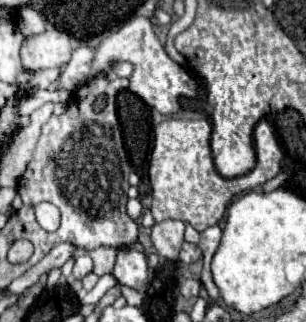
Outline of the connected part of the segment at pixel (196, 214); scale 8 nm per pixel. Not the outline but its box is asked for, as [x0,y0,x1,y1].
[148,118,282,232]

